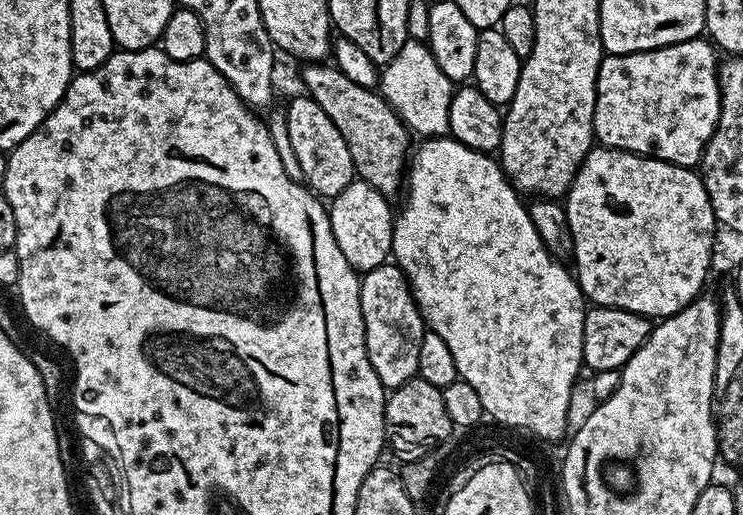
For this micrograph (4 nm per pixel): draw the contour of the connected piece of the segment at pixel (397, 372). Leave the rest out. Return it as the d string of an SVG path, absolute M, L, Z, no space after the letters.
M385 262L360 276L360 309L366 354L385 389L391 390L417 379L418 354L422 350L426 325L408 279L395 262Z

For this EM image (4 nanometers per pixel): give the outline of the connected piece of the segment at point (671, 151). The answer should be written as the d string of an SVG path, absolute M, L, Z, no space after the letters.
M707 39L656 48L652 52L605 55L596 79L592 130L603 147L654 156L695 169L720 121L718 52Z

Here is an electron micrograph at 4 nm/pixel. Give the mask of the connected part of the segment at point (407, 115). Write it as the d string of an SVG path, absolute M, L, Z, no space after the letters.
M408 39L395 58L383 65L378 85L379 94L400 116L405 127L420 138L435 138L448 132L453 91L454 81L442 74L442 66L434 62L432 49L423 40Z

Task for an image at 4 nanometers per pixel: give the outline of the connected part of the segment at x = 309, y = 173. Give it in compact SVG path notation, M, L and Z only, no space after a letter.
M301 94L297 100L286 105L290 143L294 148L295 157L302 166L303 183L311 188L320 198L331 198L342 194L346 186L357 175L350 150L338 127L334 126L325 110L311 96Z

